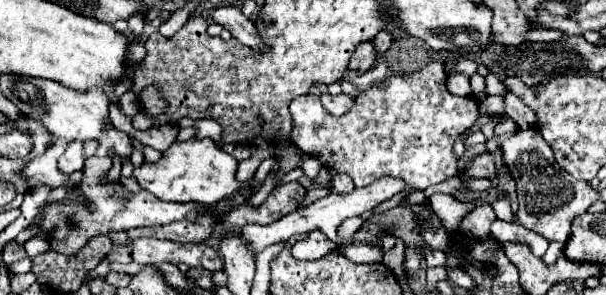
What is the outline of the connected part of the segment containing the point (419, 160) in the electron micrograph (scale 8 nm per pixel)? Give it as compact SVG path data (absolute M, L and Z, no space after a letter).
M435 61L413 75L389 77L361 91L351 111L341 117L327 115L317 95L297 97L291 101L293 133L289 141L305 153L317 153L321 165L351 175L355 187L367 187L389 175L405 181L409 189L423 191L459 173L453 145L479 117L477 101L451 95L445 83L443 63Z

